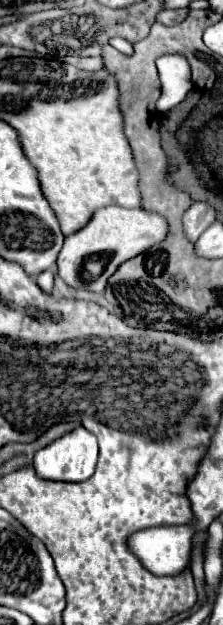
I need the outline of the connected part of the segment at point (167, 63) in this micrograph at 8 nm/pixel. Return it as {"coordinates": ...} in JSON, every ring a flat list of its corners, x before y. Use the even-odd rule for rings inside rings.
{"coordinates":[[164,54,156,60,156,66,162,82,162,94,156,108,158,112,166,114,170,108,178,106,194,88,190,82,190,64,184,54]]}

